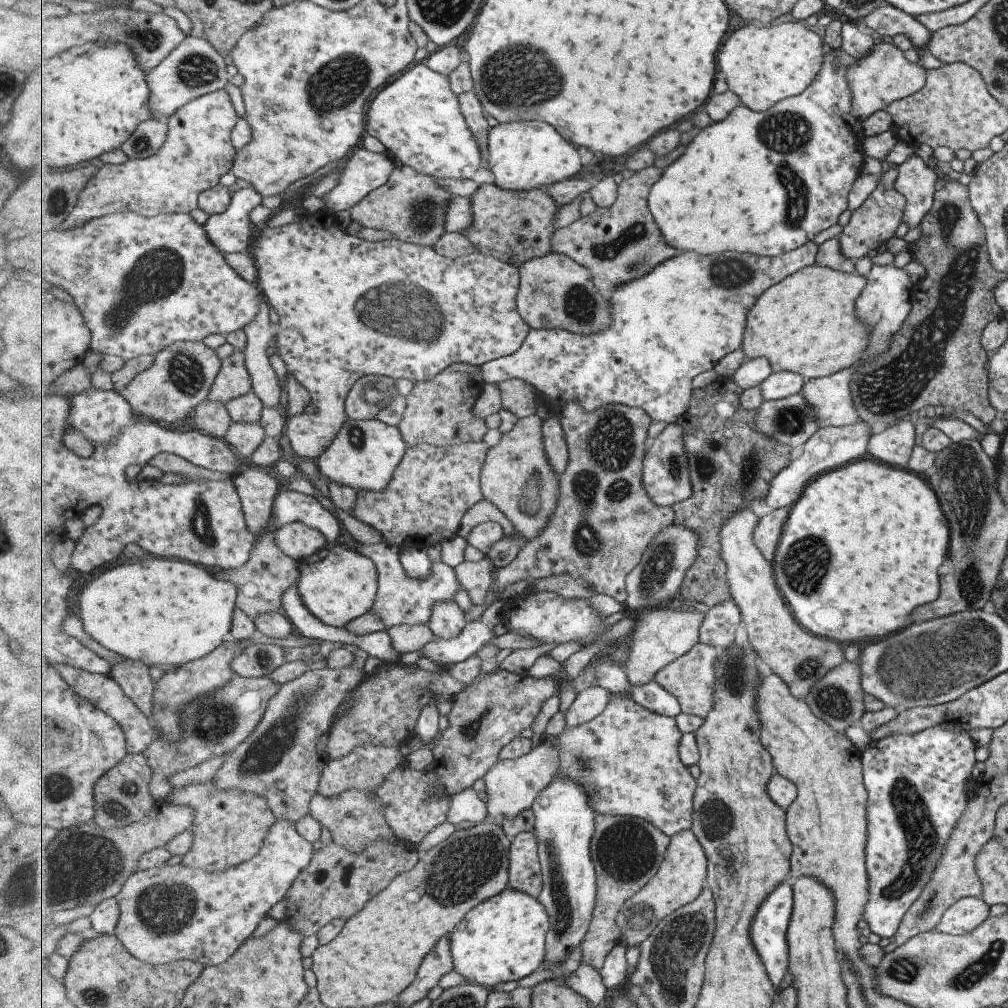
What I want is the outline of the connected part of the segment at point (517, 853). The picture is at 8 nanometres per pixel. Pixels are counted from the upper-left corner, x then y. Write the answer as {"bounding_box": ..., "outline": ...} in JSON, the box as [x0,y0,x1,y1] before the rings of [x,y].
{"bounding_box":[510,832,544,898],"outline":[[[523,832],[510,848],[510,887],[535,898],[542,894],[544,878],[537,832]]]}

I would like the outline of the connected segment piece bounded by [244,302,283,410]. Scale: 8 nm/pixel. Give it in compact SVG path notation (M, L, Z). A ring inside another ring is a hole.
M265 302L259 306L259 316L247 324L244 332L247 336L246 366L250 370L254 392L261 398L263 405L268 408L280 409L281 380L271 364L271 355L278 344L275 336L279 332L278 324L271 322L269 308Z

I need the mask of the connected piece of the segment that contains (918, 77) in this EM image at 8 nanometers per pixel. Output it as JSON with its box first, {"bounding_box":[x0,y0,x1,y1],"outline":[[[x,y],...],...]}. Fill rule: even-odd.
{"bounding_box":[845,42,926,122],"outline":[[[879,42],[869,48],[867,56],[859,58],[853,65],[845,68],[845,80],[851,92],[850,115],[858,122],[865,120],[875,111],[885,109],[887,104],[901,98],[907,98],[923,88],[926,70],[920,63],[909,62],[903,52],[892,43]]]}

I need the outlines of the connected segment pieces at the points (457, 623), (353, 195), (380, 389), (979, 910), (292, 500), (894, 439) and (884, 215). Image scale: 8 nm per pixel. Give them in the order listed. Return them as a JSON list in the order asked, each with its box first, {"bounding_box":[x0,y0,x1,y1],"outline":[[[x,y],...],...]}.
[{"bounding_box":[428,599,468,639],"outline":[[[454,599],[435,601],[428,625],[440,639],[458,637],[468,624],[465,622],[465,612],[459,608],[459,604]]]},{"bounding_box":[322,149,397,214],"outline":[[[356,149],[342,172],[340,183],[322,200],[325,206],[337,214],[350,211],[367,195],[389,182],[397,162],[388,152],[372,153],[366,149]]]},{"bounding_box":[345,374,398,420],"outline":[[[383,374],[359,378],[347,394],[345,415],[356,420],[374,419],[380,407],[398,394],[394,380]]]},{"bounding_box":[935,897,989,935],"outline":[[[963,897],[943,911],[935,929],[948,935],[962,935],[971,932],[989,915],[989,906],[982,899]]]},{"bounding_box":[272,491,342,546],"outline":[[[280,491],[275,497],[272,518],[276,527],[281,528],[289,523],[303,523],[320,530],[326,538],[328,546],[339,543],[342,524],[333,512],[321,507],[321,502],[312,495],[294,491]]]},{"bounding_box":[866,421,914,468],"outline":[[[899,421],[898,424],[884,428],[880,432],[874,431],[869,437],[866,452],[867,456],[876,461],[906,468],[913,444],[914,426],[909,421]]]},{"bounding_box":[837,167,905,261],"outline":[[[884,167],[883,172],[877,178],[875,190],[858,209],[852,212],[848,224],[842,228],[841,233],[837,236],[839,250],[847,260],[854,261],[863,258],[869,254],[869,250],[873,248],[879,250],[883,242],[893,238],[893,233],[900,224],[902,210],[905,206],[903,196],[893,190],[896,174],[896,167]]]}]

